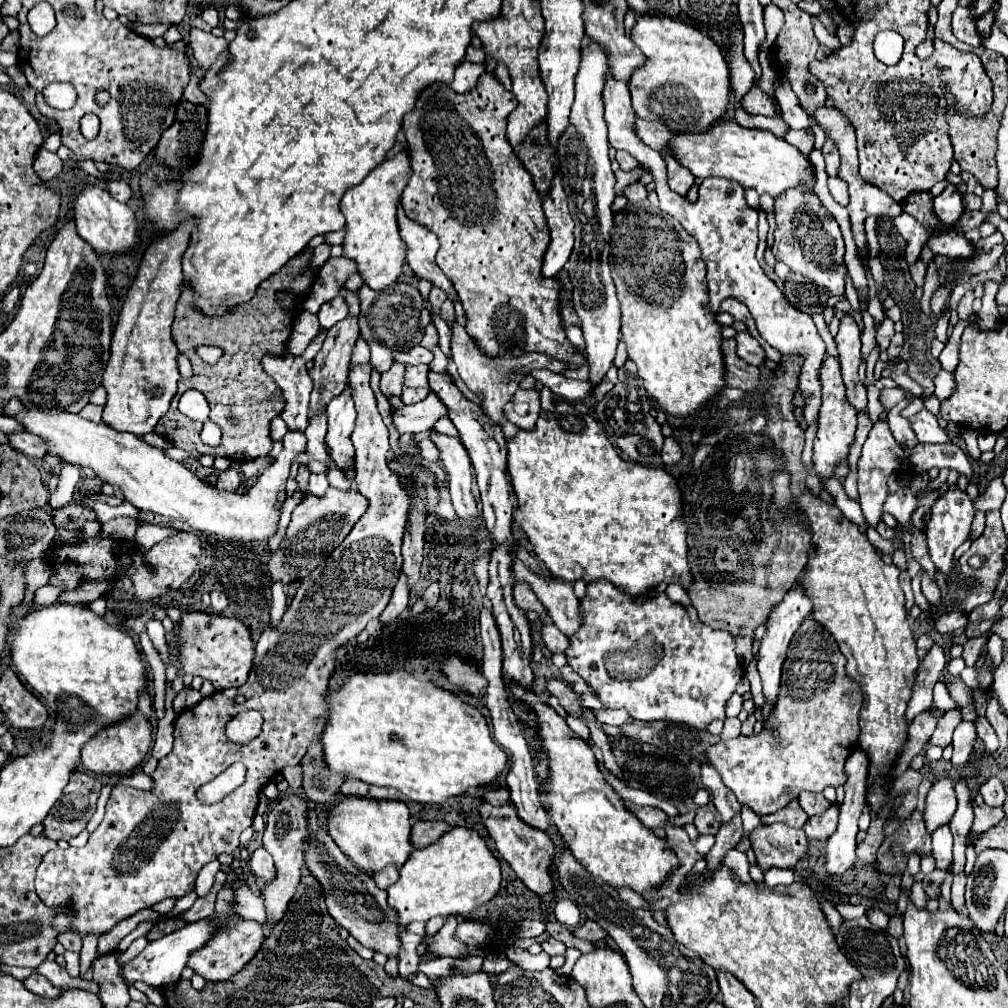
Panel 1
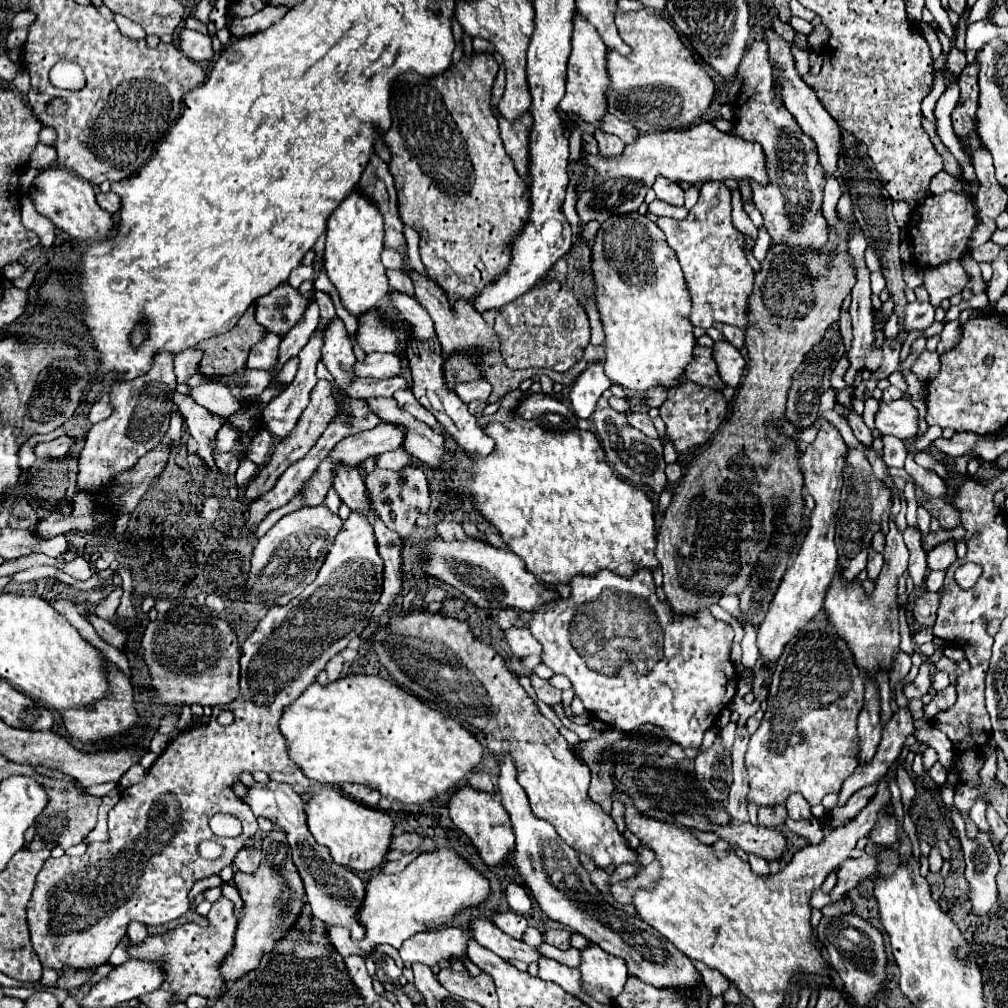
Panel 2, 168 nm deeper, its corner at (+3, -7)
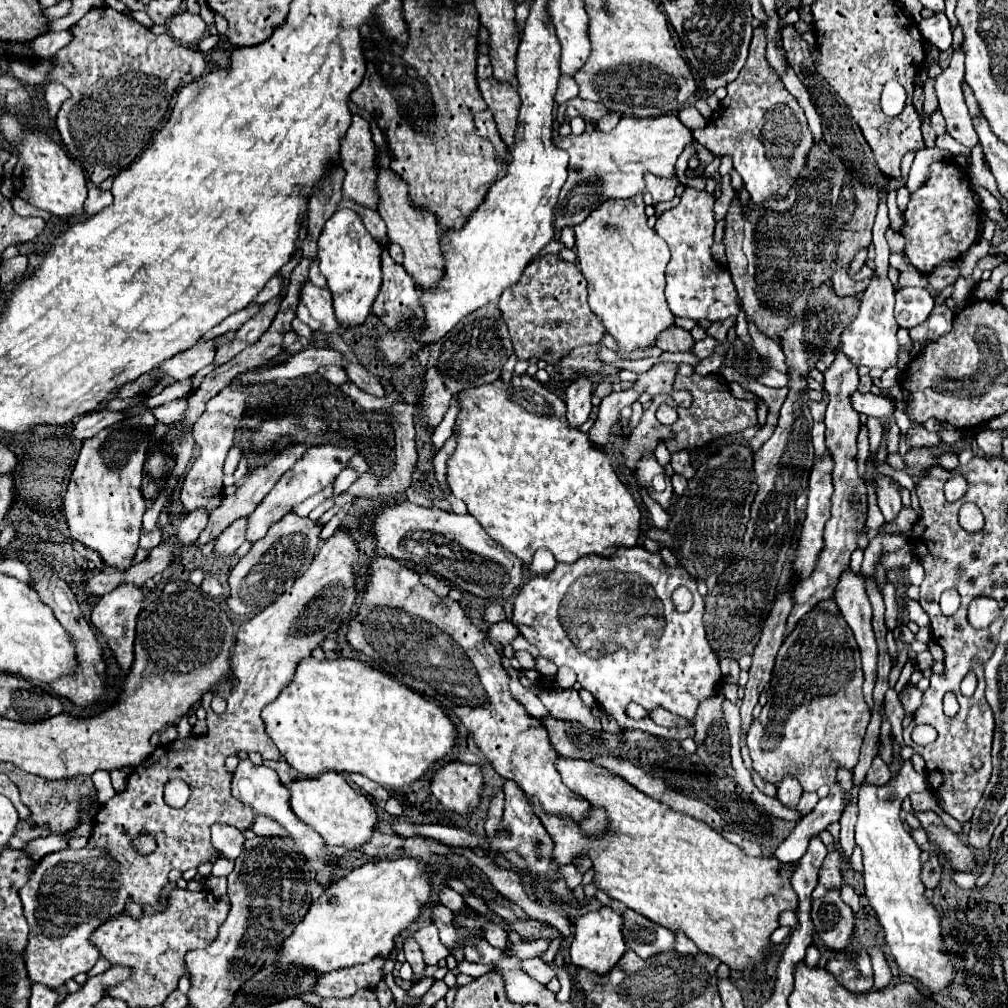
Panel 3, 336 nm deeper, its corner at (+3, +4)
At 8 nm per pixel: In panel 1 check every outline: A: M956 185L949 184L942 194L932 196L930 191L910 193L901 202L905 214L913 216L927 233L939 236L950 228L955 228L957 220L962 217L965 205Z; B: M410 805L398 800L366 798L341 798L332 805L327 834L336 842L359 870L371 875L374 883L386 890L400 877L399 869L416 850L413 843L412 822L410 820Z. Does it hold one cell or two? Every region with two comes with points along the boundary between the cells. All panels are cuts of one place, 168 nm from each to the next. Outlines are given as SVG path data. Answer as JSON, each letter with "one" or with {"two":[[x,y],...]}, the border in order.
{"A":{"two":[[934,197],[932,201],[934,214],[948,228]]},"B":{"two":[[398,869],[390,864],[380,871],[370,874]]}}

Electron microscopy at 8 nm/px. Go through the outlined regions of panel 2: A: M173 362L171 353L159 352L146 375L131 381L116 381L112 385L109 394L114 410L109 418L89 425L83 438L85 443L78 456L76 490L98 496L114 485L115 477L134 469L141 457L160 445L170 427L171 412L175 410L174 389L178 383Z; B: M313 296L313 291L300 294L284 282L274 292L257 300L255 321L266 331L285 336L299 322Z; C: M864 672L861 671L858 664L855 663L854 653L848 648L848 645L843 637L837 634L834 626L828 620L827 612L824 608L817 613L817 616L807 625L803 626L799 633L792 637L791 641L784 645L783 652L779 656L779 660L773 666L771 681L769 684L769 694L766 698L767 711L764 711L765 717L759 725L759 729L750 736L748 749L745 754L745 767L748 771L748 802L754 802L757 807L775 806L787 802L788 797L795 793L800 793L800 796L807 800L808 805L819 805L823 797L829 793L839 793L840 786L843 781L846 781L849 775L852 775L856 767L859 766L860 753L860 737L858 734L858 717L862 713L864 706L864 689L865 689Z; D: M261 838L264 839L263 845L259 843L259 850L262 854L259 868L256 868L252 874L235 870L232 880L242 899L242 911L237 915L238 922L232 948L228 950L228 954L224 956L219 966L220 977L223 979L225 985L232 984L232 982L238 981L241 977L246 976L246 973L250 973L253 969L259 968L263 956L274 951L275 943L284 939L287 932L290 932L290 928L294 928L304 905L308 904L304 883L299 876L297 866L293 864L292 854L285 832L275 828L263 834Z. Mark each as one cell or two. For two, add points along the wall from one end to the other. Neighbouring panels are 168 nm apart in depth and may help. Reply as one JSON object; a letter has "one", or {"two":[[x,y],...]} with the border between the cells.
{"A":"one","B":"one","C":"one","D":"one"}

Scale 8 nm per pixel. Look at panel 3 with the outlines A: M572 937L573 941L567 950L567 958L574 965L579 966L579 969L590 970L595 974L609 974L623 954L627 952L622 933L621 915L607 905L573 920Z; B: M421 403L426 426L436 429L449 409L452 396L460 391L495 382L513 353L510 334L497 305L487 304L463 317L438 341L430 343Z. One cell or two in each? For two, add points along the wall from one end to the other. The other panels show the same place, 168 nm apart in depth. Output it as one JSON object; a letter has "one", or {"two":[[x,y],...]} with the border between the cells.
{"A":"one","B":"one"}

